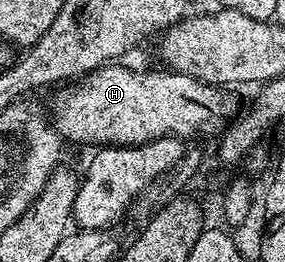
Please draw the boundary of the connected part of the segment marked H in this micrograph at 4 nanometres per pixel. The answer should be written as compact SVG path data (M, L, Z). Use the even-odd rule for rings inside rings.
M112 61L96 68L95 71L90 71L74 85L64 86L60 90L64 91L55 99L53 122L55 130L68 144L95 143L94 145L142 147L143 144L166 135L190 141L194 135L214 136L220 129L226 128L240 110L241 103L239 104L238 97L231 92L234 90L226 86L211 86L175 70L143 72L134 71L131 67L122 67L121 64L122 62Z

